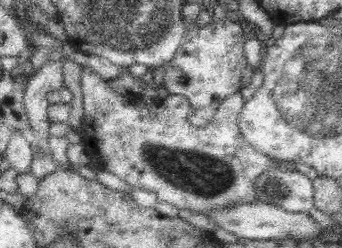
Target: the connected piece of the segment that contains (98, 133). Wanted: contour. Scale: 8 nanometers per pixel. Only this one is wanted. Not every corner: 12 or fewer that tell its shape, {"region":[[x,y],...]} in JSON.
{"region":[[88,66],[87,155],[187,213],[252,203],[274,164],[242,136],[241,92],[208,125]]}

